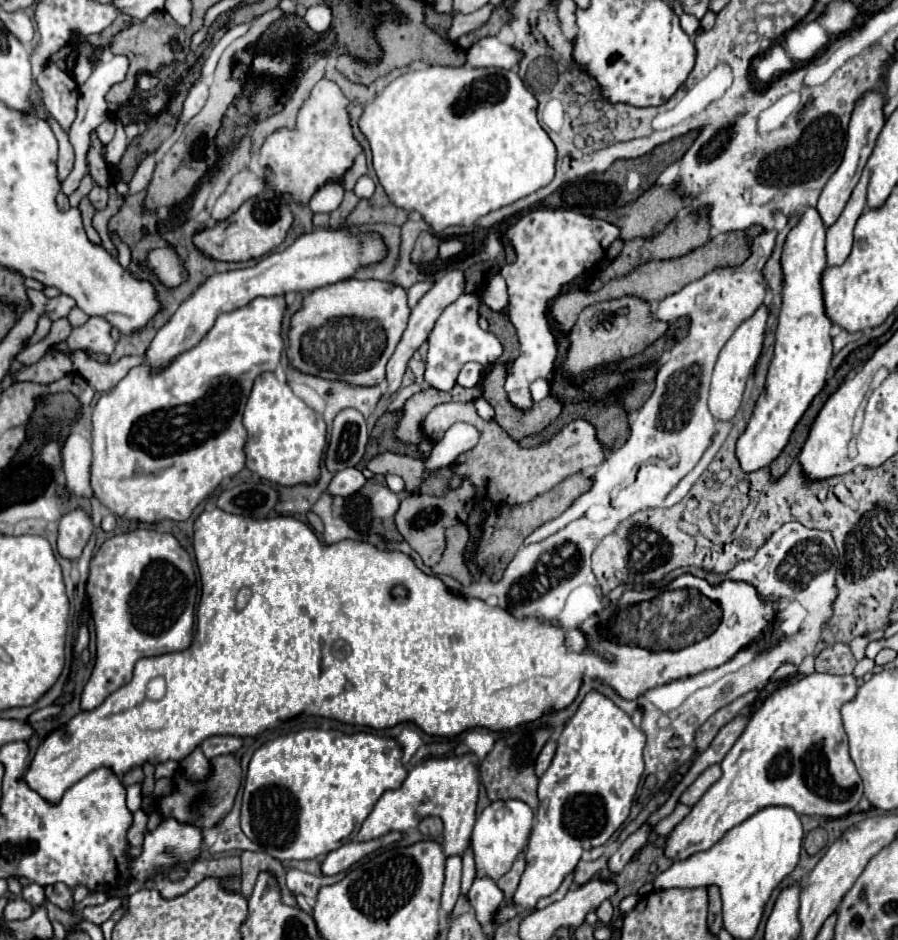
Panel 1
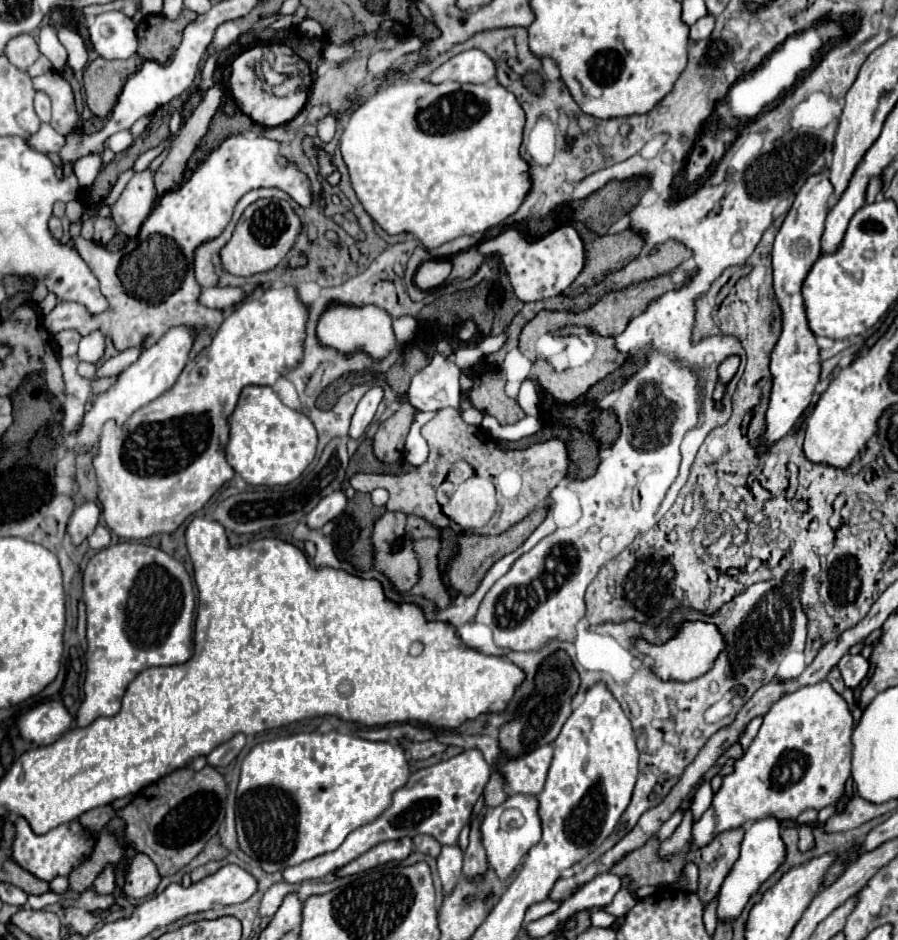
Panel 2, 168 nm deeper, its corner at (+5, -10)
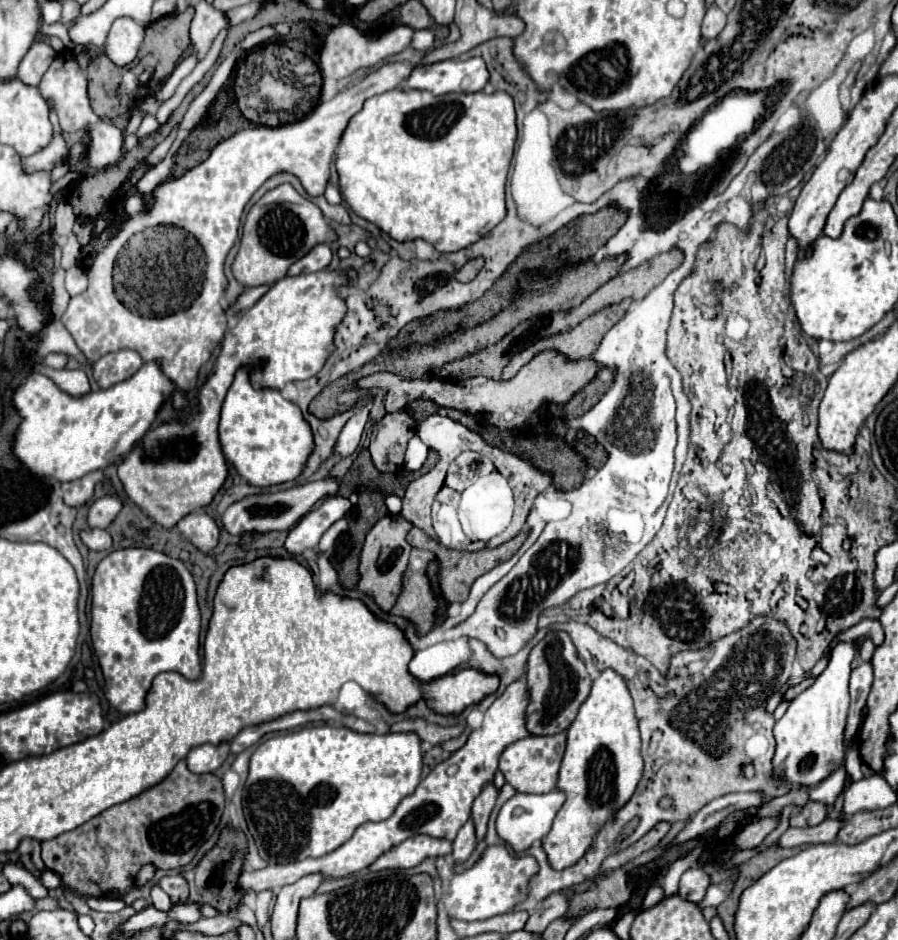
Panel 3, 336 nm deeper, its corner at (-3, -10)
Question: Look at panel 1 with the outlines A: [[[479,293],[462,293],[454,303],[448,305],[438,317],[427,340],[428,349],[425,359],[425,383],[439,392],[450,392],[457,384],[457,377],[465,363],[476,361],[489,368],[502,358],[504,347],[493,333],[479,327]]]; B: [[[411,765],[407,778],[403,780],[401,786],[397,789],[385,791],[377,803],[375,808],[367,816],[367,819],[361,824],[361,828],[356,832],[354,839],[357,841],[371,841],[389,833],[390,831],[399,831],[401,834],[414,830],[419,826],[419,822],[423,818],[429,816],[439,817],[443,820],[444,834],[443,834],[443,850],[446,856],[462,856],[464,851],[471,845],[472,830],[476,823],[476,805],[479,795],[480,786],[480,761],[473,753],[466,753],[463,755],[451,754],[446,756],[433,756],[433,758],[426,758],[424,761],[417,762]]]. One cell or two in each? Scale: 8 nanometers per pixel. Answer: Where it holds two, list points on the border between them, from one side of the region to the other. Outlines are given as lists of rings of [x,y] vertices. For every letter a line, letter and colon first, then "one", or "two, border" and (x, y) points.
A: one
B: one

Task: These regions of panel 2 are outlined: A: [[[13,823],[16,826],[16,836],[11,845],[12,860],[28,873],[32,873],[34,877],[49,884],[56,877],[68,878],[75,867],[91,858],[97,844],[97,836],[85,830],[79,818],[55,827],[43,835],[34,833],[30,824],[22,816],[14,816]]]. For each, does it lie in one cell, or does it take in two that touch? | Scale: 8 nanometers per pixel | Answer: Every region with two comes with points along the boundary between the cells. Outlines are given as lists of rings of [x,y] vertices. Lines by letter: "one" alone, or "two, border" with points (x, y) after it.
A: one

